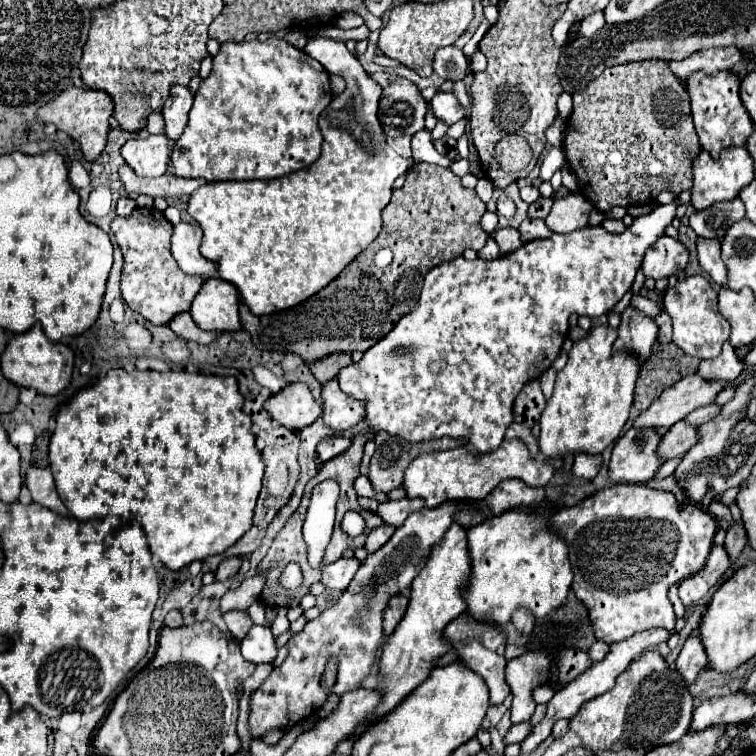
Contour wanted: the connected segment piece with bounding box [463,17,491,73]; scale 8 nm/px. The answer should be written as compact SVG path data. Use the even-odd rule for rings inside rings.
M484 17L480 26L474 33L473 37L463 48L463 53L465 54L465 56L468 59L468 62L469 62L468 71L471 73L473 73L472 67L471 67L471 58L474 55L474 53L478 51L478 44L490 26L491 26L491 24Z

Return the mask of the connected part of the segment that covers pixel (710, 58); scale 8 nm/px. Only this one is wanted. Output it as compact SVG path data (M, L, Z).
M734 46L704 48L702 52L694 52L680 62L670 62L670 70L684 84L694 72L714 74L714 72L722 72L722 70L732 70L732 66L740 60L742 60L742 52Z

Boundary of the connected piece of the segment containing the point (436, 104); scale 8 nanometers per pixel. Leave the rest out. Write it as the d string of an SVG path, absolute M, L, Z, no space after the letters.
M438 92L432 98L432 110L438 120L446 120L448 124L458 122L464 116L464 108L460 106L458 98L452 92Z

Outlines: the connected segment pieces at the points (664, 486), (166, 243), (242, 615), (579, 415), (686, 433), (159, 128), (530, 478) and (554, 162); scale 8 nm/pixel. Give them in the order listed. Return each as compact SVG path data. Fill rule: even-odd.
M668 476L668 478L664 478L664 480L648 480L646 486L650 486L650 488L660 488L660 490L668 490L668 492L676 494L676 498L678 498L680 502L688 500L686 494L682 492L682 488L676 484L676 478L674 478L674 476Z
M136 208L128 218L116 216L112 220L112 232L124 256L122 296L126 304L152 324L168 324L176 314L190 310L204 280L200 276L188 276L178 268L170 252L172 224L164 214L156 208Z
M234 610L234 612L226 612L224 614L224 622L230 630L230 634L236 638L236 640L242 640L248 632L248 628L252 626L248 614L244 610Z
M596 326L588 338L574 344L568 364L558 372L554 394L540 418L540 452L544 458L564 458L568 454L602 454L622 432L634 402L638 360L632 354L612 354L616 330Z
M676 422L662 436L662 444L658 444L658 458L662 462L674 460L674 458L682 456L688 448L692 448L696 440L698 440L696 426L690 426L690 424L684 424L684 422Z
M154 112L148 118L148 126L146 126L148 134L164 134L164 120L162 120L162 112Z
M504 440L496 452L478 458L470 456L464 446L444 452L422 454L408 466L402 488L406 492L406 498L422 498L428 508L436 508L446 500L484 500L502 480L510 478L518 478L528 486L546 486L552 478L552 472L554 470L550 464L532 460L520 440Z
M551 147L541 163L540 178L543 181L550 181L554 173L564 166L564 163L566 164L564 151L558 147Z

